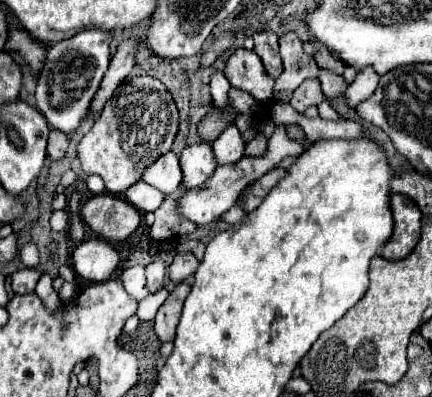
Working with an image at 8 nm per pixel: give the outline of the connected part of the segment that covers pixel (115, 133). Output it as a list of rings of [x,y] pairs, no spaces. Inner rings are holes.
[[[153,77],[129,79],[119,87],[117,95],[105,105],[105,113],[101,113],[91,131],[77,145],[81,167],[87,175],[97,173],[109,193],[123,195],[157,157],[171,149],[177,131],[179,111],[167,87]]]

